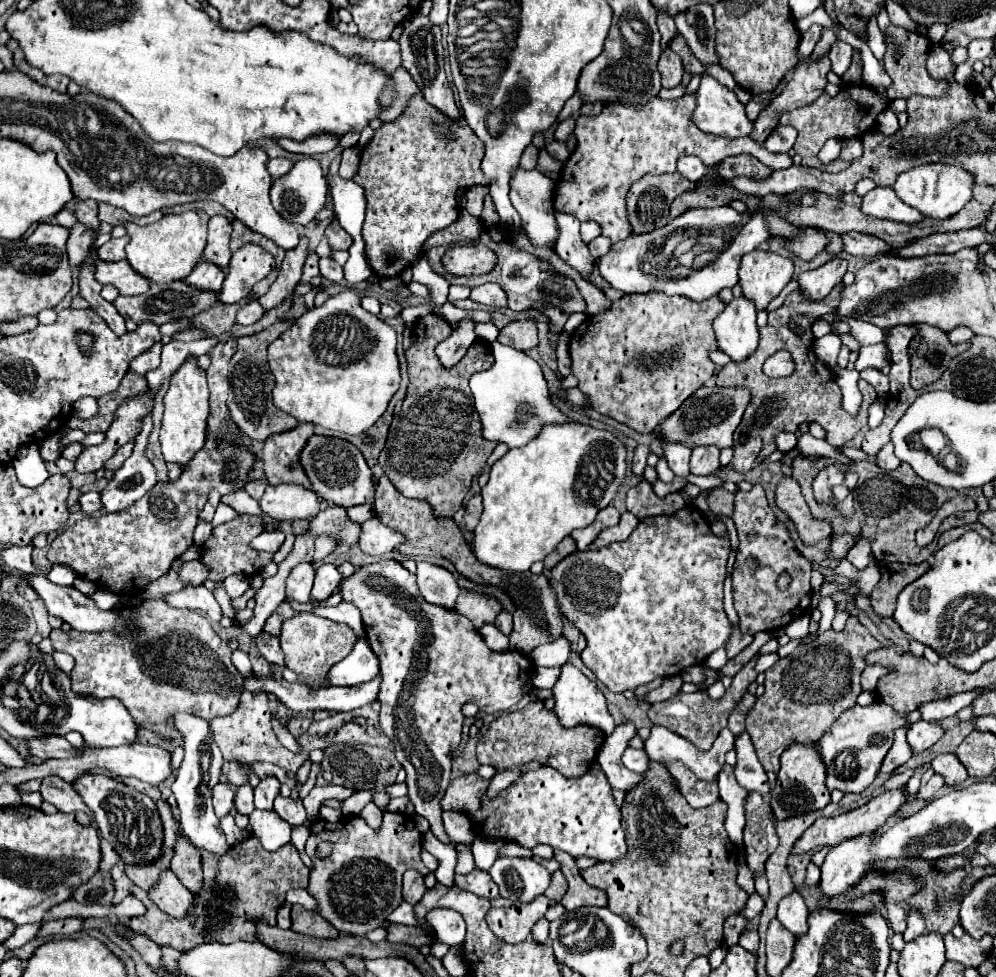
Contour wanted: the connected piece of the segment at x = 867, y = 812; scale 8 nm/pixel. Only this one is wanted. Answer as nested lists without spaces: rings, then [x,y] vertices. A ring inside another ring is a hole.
[[[896,788],[896,790],[886,790],[884,794],[872,798],[868,804],[856,808],[856,810],[850,810],[850,812],[844,812],[844,814],[838,814],[838,816],[832,816],[832,818],[818,818],[810,828],[808,832],[804,832],[804,836],[794,844],[792,852],[794,854],[804,854],[804,852],[810,852],[814,850],[816,846],[836,846],[840,844],[842,840],[848,840],[848,838],[854,838],[854,836],[860,836],[860,834],[868,834],[868,832],[874,832],[878,830],[880,826],[884,826],[884,822],[896,814],[896,810],[906,804],[908,798],[906,798],[906,790],[904,788]]]

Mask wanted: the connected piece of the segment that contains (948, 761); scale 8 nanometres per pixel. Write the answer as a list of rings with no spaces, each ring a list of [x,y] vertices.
[[[938,754],[930,764],[934,772],[942,774],[950,786],[958,786],[968,778],[968,770],[960,764],[960,760],[956,760],[956,754]]]

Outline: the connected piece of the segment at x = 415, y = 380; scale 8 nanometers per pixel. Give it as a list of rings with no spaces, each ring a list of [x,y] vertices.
[[[428,314],[414,324],[414,338],[406,350],[408,358],[408,394],[402,412],[394,414],[386,448],[380,454],[380,466],[406,498],[418,498],[432,504],[436,516],[454,516],[472,484],[472,478],[486,468],[486,460],[496,448],[480,436],[480,418],[476,416],[468,380],[472,374],[492,368],[494,356],[486,340],[476,340],[466,356],[452,368],[444,368],[436,360],[434,348],[452,334],[450,324]]]

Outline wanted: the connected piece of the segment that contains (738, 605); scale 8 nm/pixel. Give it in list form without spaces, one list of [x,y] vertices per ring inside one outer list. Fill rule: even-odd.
[[[756,484],[750,492],[736,492],[732,520],[740,540],[732,568],[734,608],[740,616],[740,630],[744,634],[756,634],[762,630],[768,632],[788,626],[792,620],[800,618],[811,604],[811,563],[796,550],[786,524],[774,516],[761,484]],[[784,570],[792,574],[792,584],[786,592],[778,590],[776,586],[776,580]]]

